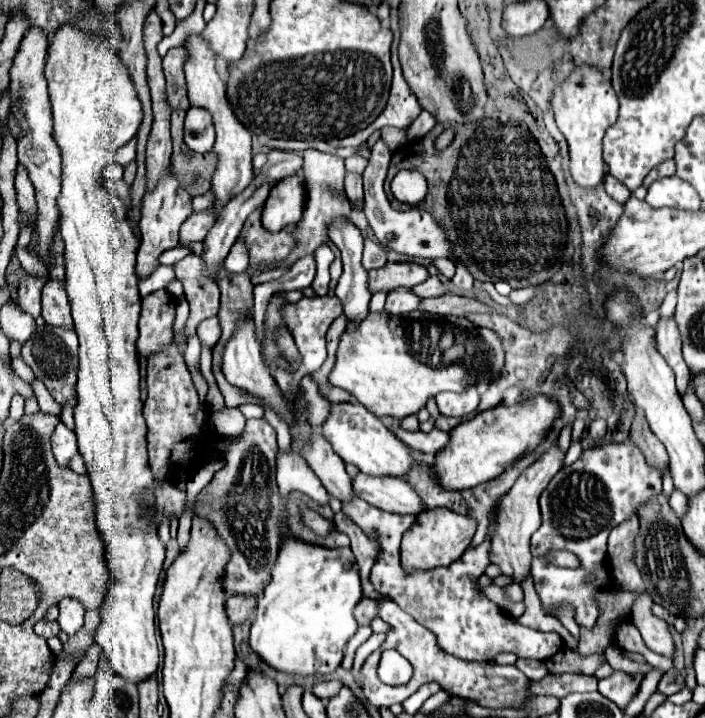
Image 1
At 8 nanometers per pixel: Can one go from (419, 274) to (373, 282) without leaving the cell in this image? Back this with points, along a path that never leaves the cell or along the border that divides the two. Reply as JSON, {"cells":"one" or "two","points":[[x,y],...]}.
{"cells":"one","points":[[395,280]]}

